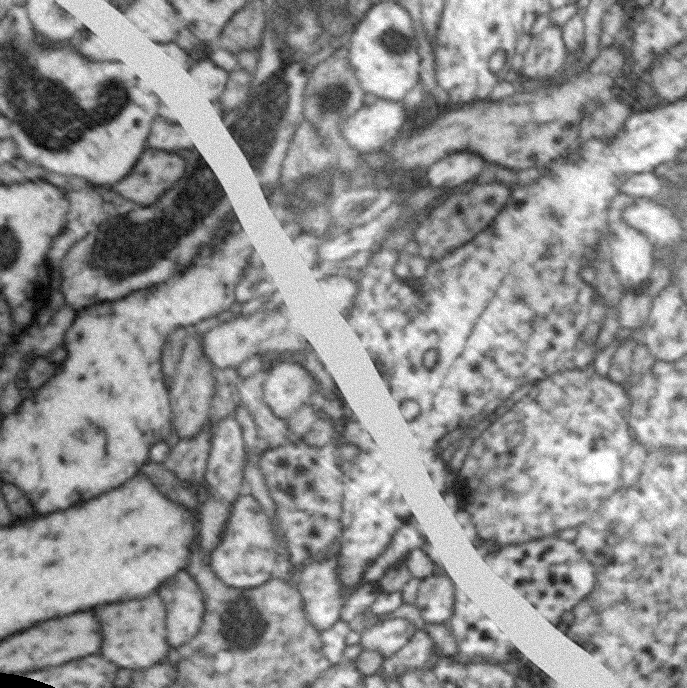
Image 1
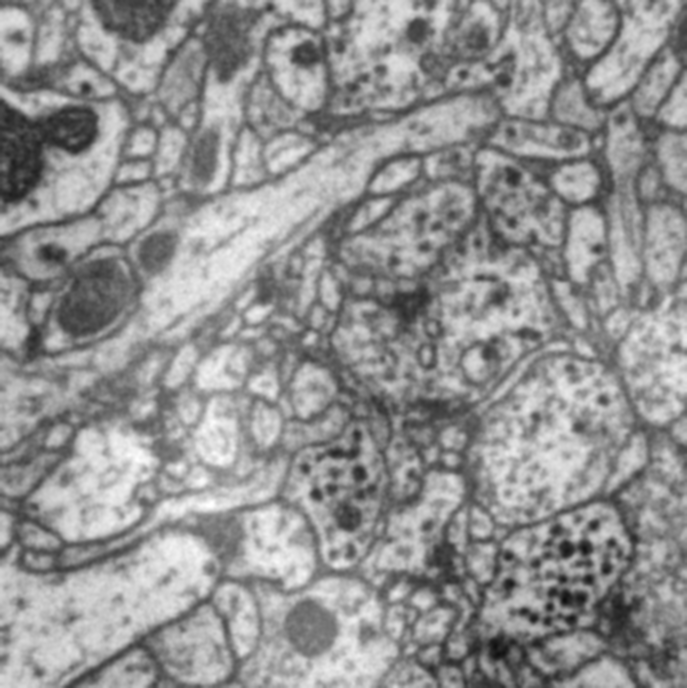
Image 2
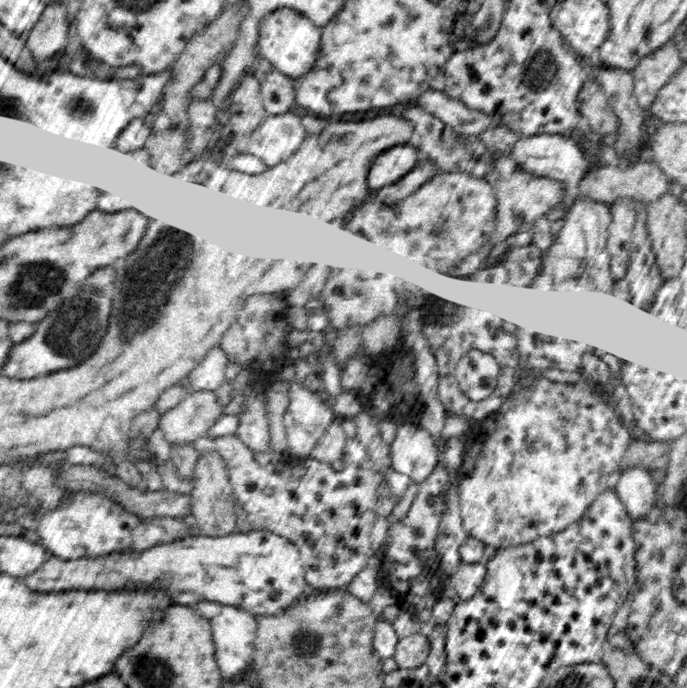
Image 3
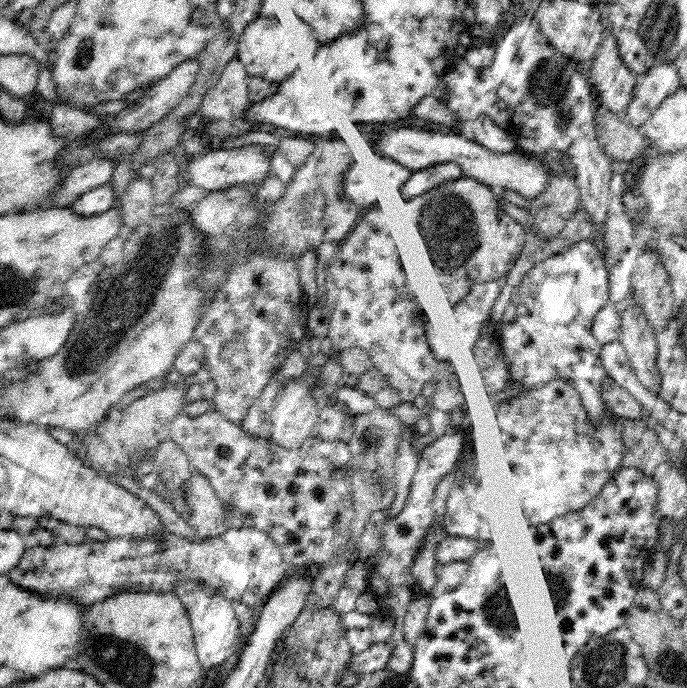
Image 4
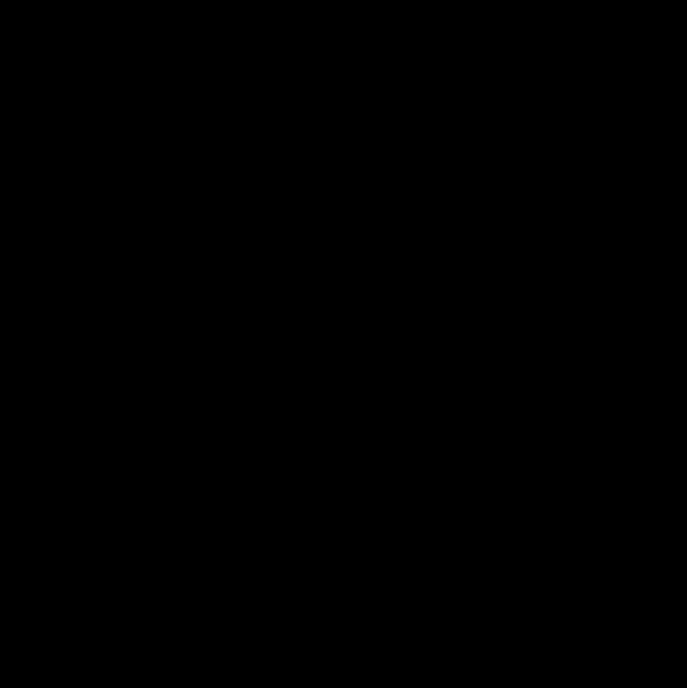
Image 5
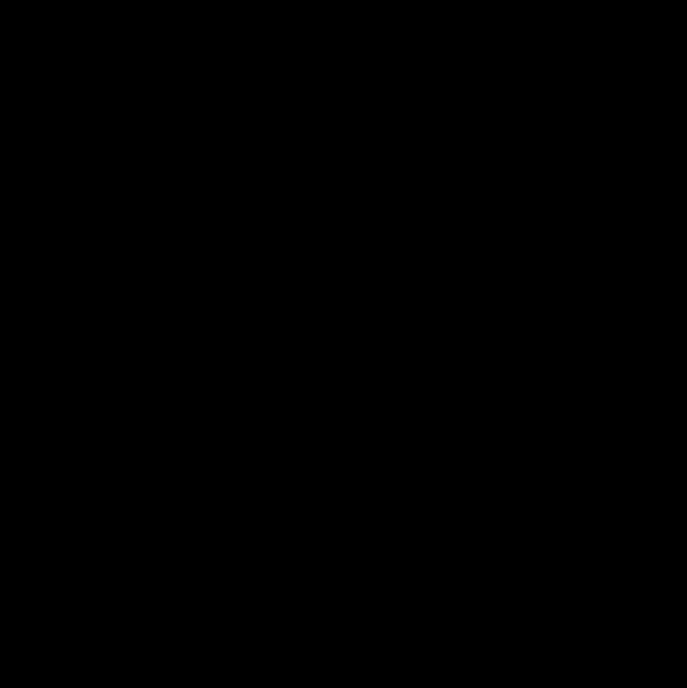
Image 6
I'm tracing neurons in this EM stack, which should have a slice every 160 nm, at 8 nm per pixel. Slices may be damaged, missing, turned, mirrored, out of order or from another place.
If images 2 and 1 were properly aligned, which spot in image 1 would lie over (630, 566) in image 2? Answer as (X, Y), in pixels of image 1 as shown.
(601, 603)

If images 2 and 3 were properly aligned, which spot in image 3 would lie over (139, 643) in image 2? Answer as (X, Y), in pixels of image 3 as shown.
(133, 660)

